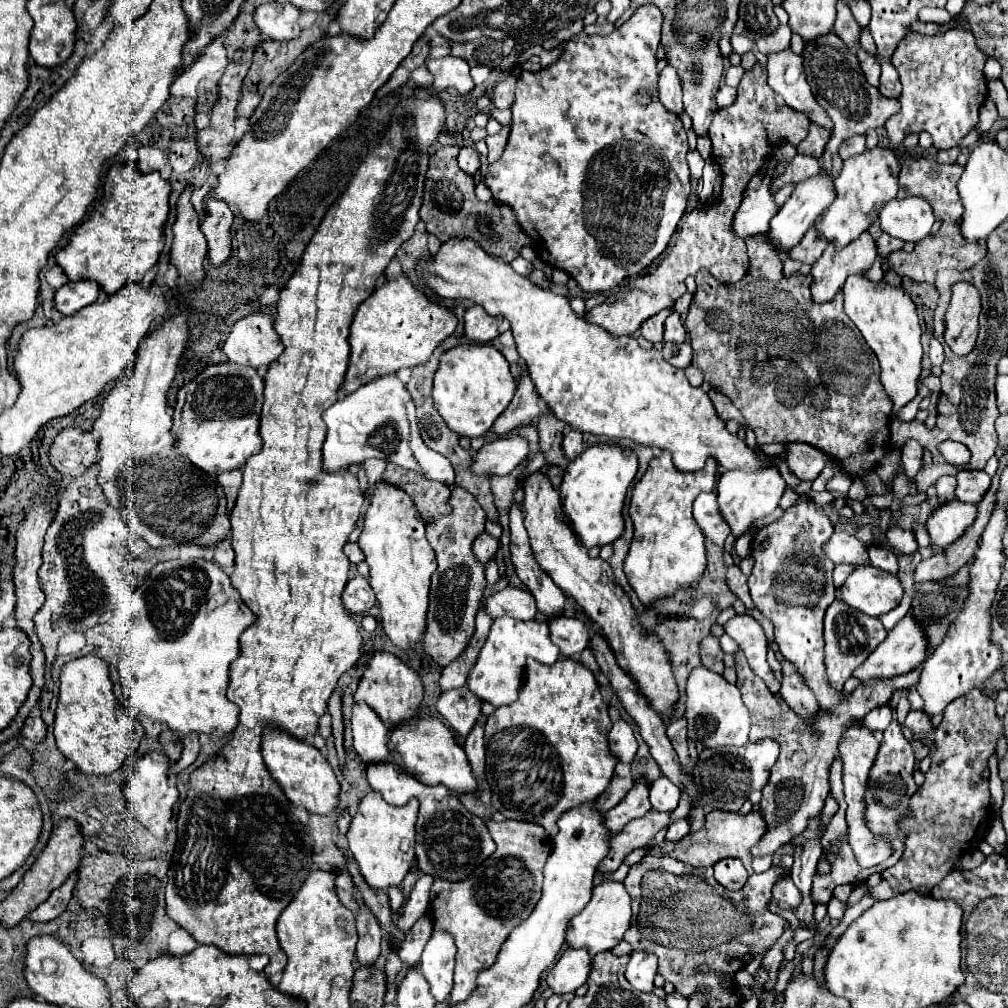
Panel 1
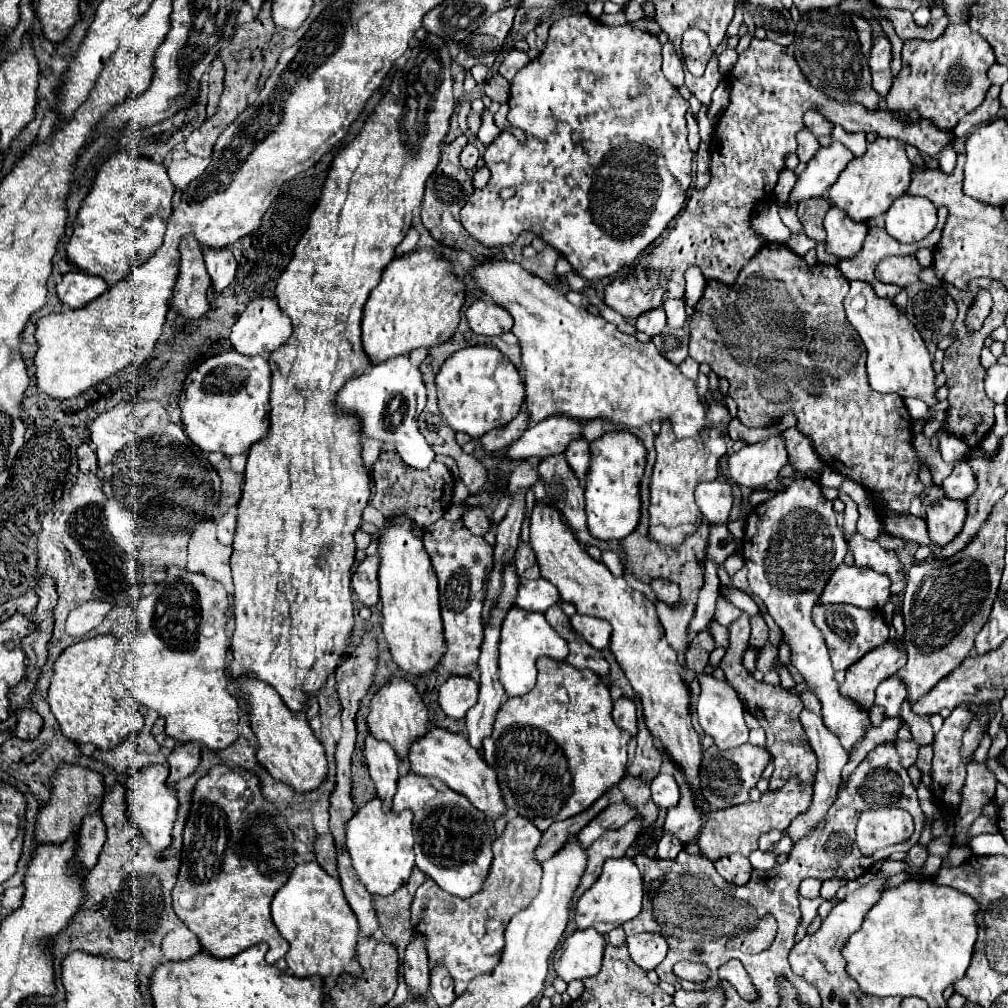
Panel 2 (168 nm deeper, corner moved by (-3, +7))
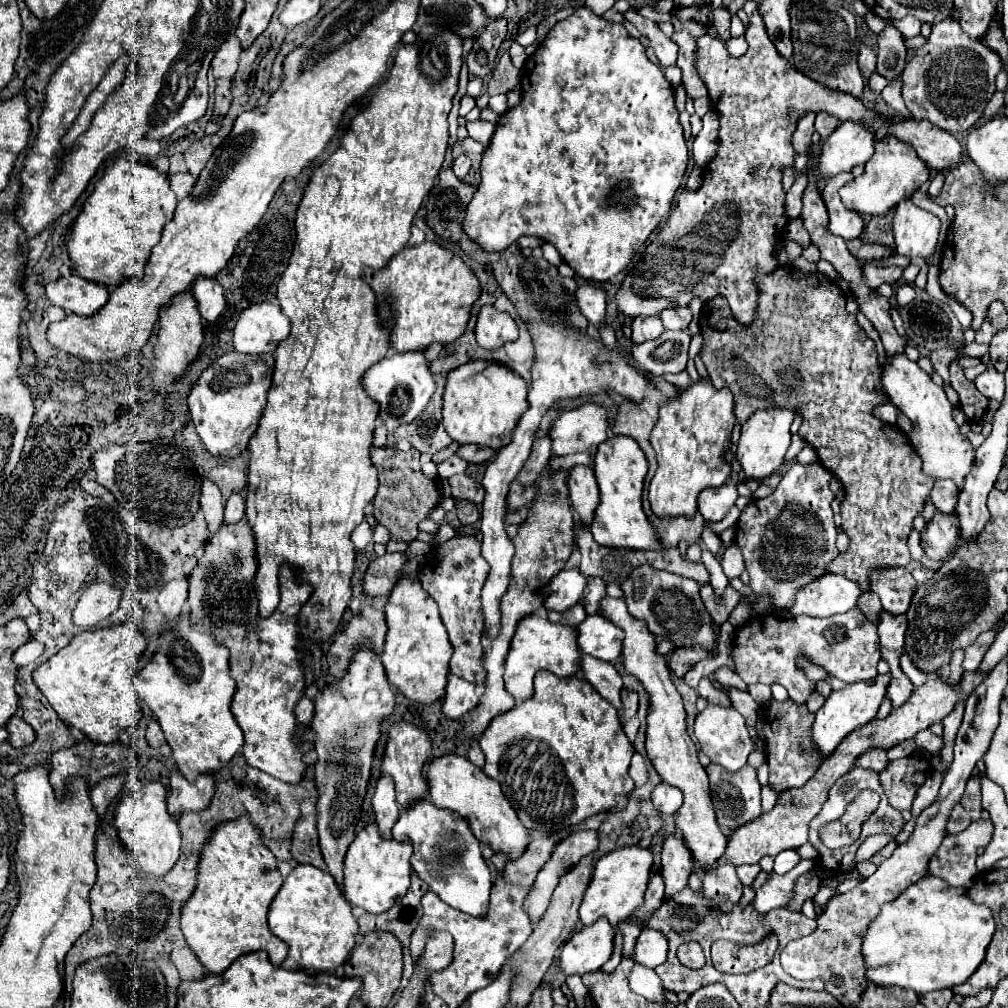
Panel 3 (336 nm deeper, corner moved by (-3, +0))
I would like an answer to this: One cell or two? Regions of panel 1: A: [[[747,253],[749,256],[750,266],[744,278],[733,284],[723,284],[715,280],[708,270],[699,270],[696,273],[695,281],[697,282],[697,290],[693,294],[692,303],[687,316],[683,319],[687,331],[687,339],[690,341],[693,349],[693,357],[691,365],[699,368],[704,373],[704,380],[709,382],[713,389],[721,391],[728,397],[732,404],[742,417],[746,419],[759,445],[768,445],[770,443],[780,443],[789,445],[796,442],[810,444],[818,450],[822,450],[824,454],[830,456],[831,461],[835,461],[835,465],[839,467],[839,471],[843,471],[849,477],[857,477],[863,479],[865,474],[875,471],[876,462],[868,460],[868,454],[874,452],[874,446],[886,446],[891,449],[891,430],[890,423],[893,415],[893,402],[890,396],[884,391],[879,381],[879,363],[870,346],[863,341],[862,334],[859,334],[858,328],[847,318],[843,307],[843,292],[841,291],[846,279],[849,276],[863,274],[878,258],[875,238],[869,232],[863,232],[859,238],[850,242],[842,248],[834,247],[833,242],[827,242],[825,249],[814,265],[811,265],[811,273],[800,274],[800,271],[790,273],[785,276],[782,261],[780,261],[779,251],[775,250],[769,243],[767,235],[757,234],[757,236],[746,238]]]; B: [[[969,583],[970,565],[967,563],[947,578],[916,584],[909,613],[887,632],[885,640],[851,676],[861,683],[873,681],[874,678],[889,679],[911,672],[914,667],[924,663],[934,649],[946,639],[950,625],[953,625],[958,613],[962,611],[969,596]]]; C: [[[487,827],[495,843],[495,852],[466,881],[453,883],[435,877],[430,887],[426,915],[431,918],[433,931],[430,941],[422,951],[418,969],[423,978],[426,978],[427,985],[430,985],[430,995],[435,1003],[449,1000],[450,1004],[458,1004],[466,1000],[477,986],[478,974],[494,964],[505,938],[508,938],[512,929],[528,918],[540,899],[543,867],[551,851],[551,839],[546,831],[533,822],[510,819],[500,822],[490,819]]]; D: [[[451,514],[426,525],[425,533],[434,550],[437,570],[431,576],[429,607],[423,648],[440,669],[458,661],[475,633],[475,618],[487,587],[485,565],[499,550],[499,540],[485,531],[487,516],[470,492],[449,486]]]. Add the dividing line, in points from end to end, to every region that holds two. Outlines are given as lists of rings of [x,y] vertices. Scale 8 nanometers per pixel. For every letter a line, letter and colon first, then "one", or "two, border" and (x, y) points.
A: two, border (811, 272), (810, 293), (816, 302), (827, 301), (840, 291)
B: two, border (909, 612), (922, 630), (928, 655)
C: two, border (433, 930), (441, 929), (446, 932), (454, 944), (454, 967), (449, 999)
D: two, border (484, 531), (473, 540), (471, 549), (474, 556), (485, 564)

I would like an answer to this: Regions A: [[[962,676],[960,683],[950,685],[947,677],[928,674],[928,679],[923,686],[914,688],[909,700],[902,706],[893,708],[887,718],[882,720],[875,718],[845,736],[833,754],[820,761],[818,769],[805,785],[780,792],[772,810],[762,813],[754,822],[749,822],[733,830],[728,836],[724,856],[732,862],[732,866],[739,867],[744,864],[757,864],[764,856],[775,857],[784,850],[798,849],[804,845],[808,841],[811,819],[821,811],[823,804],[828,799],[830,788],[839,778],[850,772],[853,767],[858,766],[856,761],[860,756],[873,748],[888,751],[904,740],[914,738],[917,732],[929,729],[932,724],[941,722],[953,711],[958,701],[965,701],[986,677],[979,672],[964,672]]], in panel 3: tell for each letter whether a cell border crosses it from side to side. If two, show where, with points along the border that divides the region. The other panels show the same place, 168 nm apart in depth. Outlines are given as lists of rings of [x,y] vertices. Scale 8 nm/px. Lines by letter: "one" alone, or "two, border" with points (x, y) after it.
A: one

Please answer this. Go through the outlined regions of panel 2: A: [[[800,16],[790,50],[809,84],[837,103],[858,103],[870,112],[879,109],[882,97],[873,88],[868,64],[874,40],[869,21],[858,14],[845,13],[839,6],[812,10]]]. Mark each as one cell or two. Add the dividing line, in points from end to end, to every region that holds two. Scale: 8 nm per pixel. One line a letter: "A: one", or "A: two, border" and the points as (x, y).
A: two, border (850, 14), (850, 21), (856, 32), (860, 48), (867, 56)

